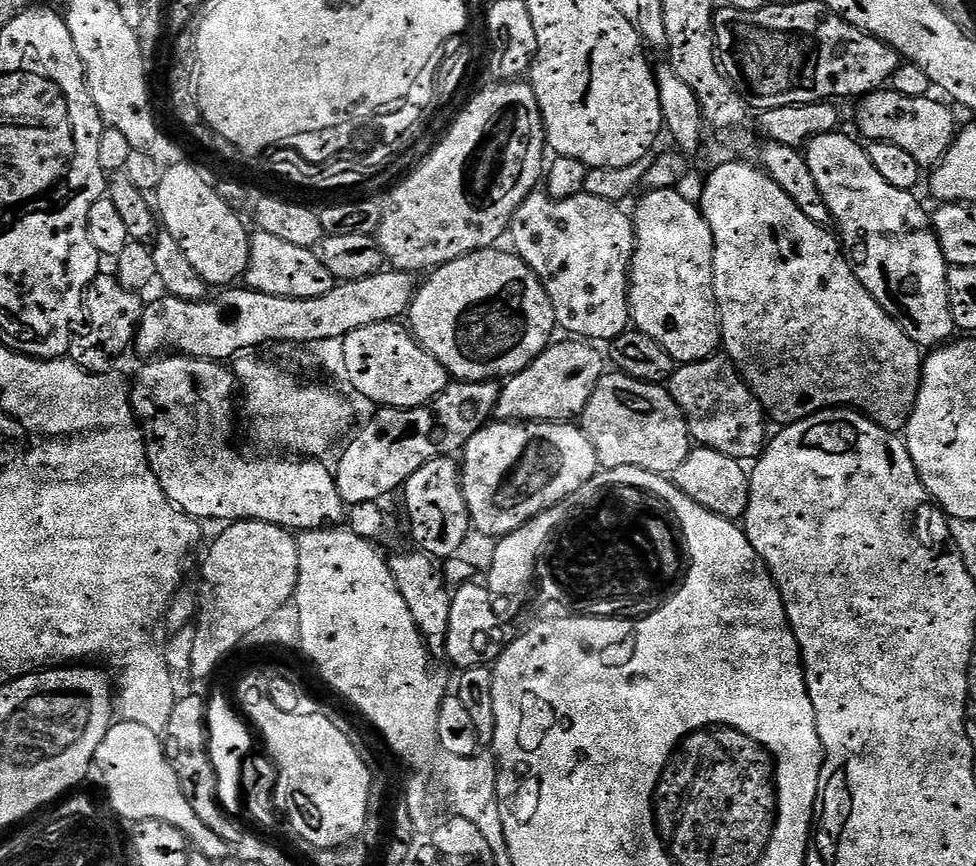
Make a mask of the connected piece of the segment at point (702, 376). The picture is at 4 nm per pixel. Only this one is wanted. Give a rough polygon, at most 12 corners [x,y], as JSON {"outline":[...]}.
{"outline":[[731,360],[679,365],[670,391],[697,445],[741,462],[766,413]]}

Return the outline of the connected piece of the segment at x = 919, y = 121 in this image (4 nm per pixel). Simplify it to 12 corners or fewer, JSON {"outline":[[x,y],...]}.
{"outline":[[869,92],[859,135],[935,166],[958,125],[931,95]]}

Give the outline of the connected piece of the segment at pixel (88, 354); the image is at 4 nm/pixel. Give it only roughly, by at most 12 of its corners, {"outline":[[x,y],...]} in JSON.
{"outline":[[101,274],[84,296],[92,329],[71,363],[108,374],[131,349],[146,300]]}

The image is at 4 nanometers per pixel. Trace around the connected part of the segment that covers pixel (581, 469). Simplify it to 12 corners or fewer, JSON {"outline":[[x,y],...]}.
{"outline":[[489,422],[462,453],[471,527],[509,536],[598,471],[572,422]]}

